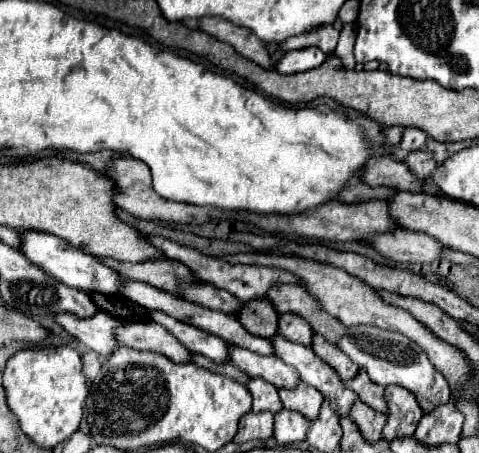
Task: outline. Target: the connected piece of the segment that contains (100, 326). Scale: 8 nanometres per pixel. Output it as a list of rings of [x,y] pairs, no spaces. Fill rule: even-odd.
[[[62,312],[54,316],[54,322],[62,326],[68,334],[72,334],[76,340],[80,340],[84,346],[88,346],[90,350],[102,356],[112,354],[112,350],[116,348],[112,330],[120,324],[120,320],[114,316],[108,316],[106,312],[98,312],[90,318],[78,318],[74,314]]]

